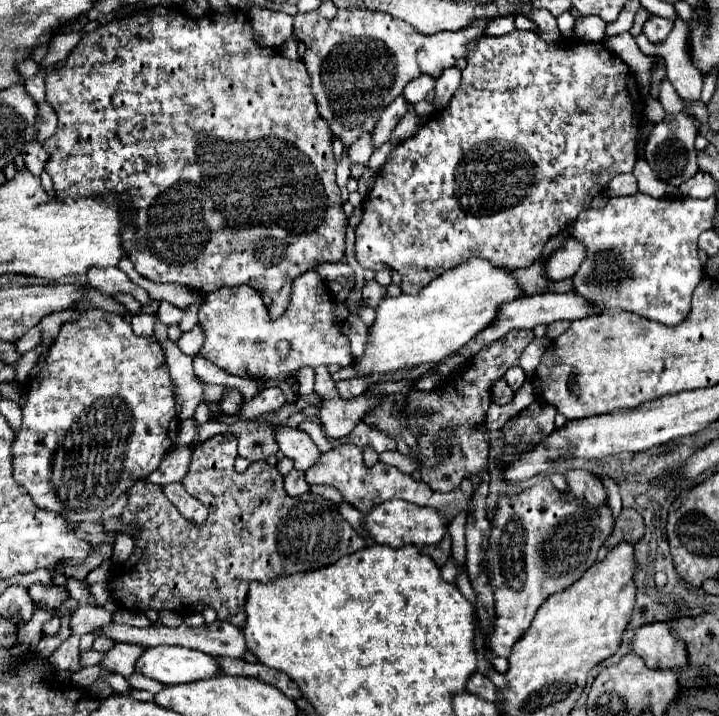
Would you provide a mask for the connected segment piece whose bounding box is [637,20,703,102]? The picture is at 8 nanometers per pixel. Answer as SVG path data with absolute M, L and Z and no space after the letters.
M675 20L675 28L671 30L669 38L665 38L663 42L653 44L641 33L637 36L637 44L645 54L655 52L665 60L667 80L675 86L677 94L685 102L697 102L703 88L703 76L691 62L689 32L691 32L689 22Z

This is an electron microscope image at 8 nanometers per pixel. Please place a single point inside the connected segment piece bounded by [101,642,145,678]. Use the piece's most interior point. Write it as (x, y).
(121, 658)

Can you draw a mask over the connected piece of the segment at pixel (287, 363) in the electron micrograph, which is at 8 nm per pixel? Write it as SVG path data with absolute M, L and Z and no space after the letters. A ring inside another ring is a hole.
M315 270L295 280L291 304L277 320L271 320L259 292L251 290L251 286L223 286L207 294L197 316L205 332L199 356L223 368L227 374L271 380L291 376L301 366L339 364L345 368L355 362L349 338L343 334L343 322L335 318L335 300L331 298L329 286ZM283 344L287 344L287 350L283 350Z

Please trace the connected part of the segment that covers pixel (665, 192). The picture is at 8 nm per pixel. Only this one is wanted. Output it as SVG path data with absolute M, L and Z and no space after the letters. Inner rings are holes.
M637 160L635 164L635 178L637 178L637 188L639 192L653 196L653 198L675 198L679 196L677 186L667 186L667 182L655 178L655 172L645 160Z

